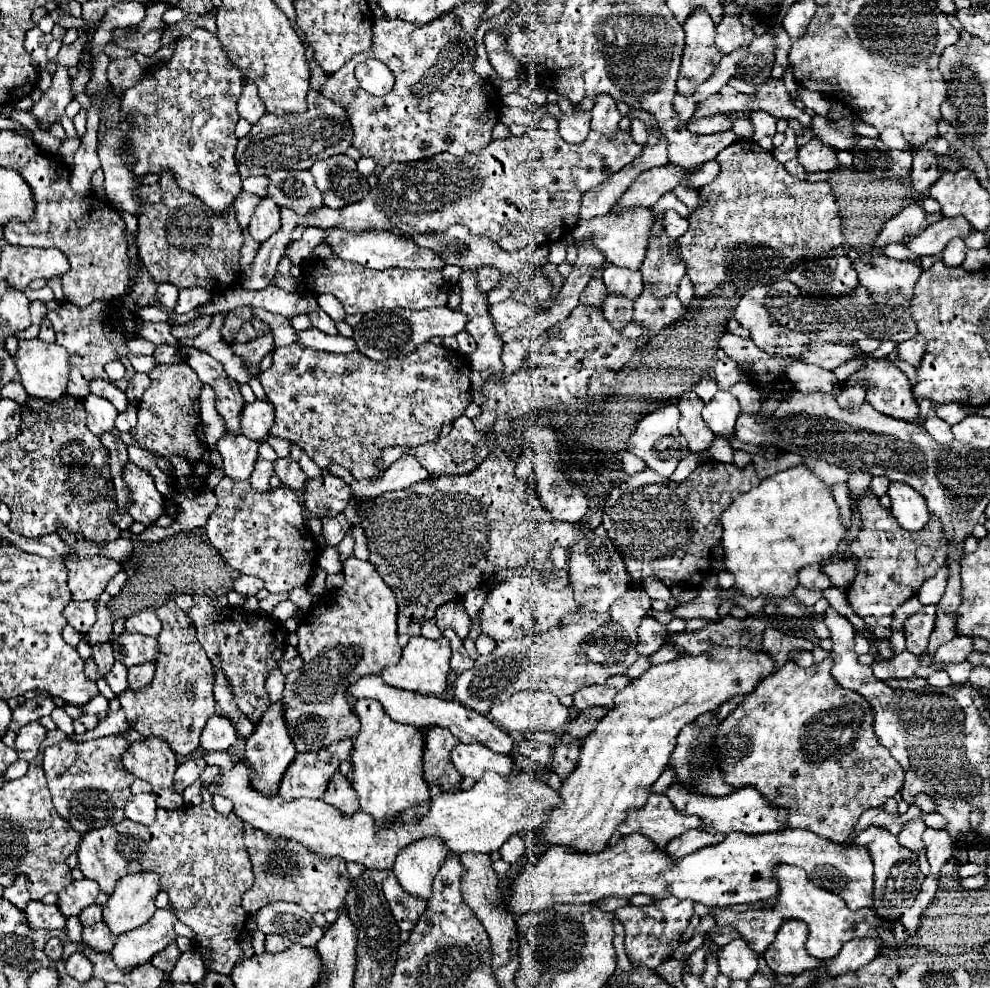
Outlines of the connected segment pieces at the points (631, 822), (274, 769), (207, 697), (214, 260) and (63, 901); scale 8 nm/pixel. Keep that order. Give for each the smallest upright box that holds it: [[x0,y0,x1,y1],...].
[[618,794,704,850],[246,700,298,794],[118,600,216,756],[138,174,244,292],[58,878,100,918]]

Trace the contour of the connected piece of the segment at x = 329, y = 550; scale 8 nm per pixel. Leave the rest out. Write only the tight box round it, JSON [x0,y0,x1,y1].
[318,546,342,574]

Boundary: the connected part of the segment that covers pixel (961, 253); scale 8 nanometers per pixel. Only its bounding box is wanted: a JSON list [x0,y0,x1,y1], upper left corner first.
[942,238,968,266]

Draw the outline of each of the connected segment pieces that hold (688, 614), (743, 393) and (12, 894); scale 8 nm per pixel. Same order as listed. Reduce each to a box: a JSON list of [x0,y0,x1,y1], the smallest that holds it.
[[674,584,722,620],[730,382,760,412],[4,878,30,910]]

